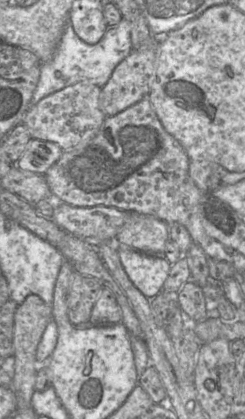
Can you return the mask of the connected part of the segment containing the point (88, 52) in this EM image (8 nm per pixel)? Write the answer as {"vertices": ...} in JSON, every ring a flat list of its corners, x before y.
{"vertices":[[124,18,113,27,108,27,102,39,90,45,82,41,68,23,52,58,41,64,38,84,33,93,30,107,42,98,67,86,83,82,103,87,116,66,133,50,131,43,131,26]]}

